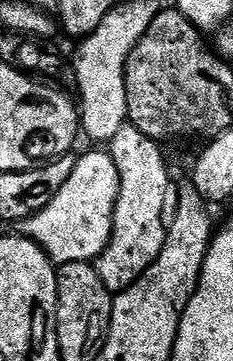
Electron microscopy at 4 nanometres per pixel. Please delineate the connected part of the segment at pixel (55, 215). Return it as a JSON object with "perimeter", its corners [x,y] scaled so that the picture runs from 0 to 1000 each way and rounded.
{"perimeter":[[[455,418],[382,421],[318,446],[309,476],[236,548],[124,607],[86,612],[86,651],[142,665],[232,734],[412,723],[468,676],[489,565],[506,548],[506,474]]]}

